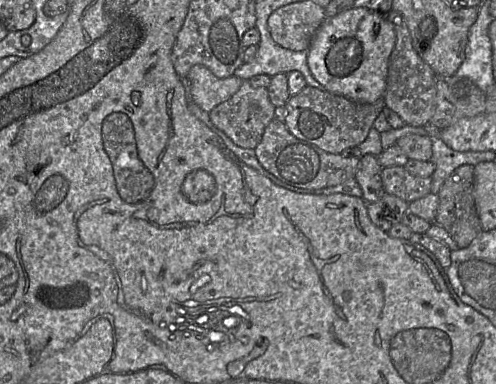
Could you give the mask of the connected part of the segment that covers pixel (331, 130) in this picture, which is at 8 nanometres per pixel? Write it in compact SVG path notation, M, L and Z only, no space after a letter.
M306 85L287 100L284 124L296 138L325 152L341 154L343 150L357 147L365 140L375 119L384 107L383 97L373 103L361 103L342 95Z

